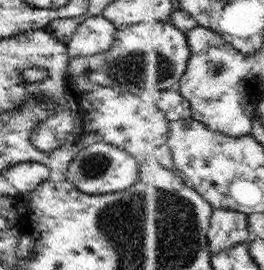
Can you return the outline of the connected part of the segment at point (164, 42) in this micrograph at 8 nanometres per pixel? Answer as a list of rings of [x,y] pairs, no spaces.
[[[148,21],[125,25],[117,31],[110,49],[86,57],[70,56],[66,80],[74,84],[78,79],[89,79],[118,91],[131,91],[144,95],[157,95],[170,89],[181,90],[181,80],[189,69],[193,50],[187,32],[172,21]]]

